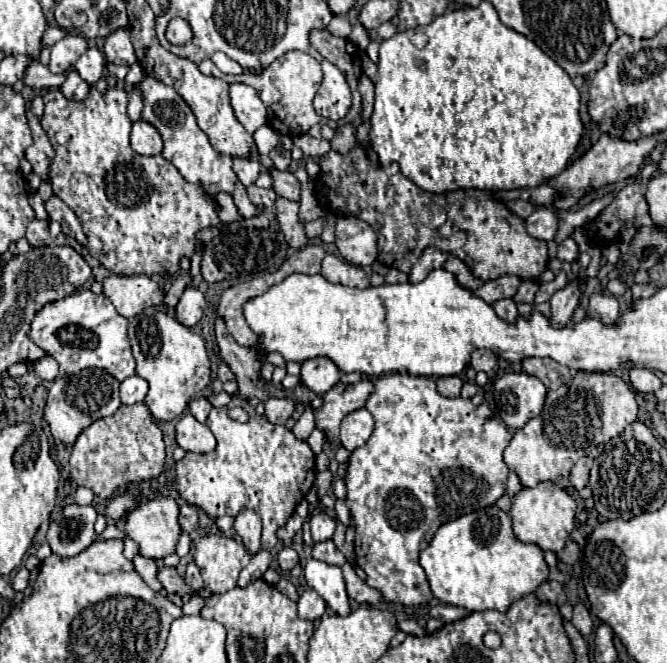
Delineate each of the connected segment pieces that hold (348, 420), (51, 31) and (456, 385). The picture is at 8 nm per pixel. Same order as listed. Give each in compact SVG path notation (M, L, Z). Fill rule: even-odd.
M357 409L349 413L341 423L341 445L347 451L363 447L375 429L375 419L367 409Z
M47 27L45 35L43 35L43 45L53 45L53 43L61 41L63 37L67 37L67 35L69 35L69 31L65 31L61 27Z
M457 375L439 377L439 379L437 379L437 391L439 391L443 397L459 397L461 385L463 385L463 381L461 381Z

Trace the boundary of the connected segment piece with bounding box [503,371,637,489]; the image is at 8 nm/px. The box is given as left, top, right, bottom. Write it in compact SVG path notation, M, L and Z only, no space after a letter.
M577 371L569 385L563 385L555 391L549 391L547 393L547 399L545 399L545 407L543 411L529 419L525 423L525 427L521 427L511 443L507 445L505 449L505 463L507 467L517 473L519 481L523 487L535 487L537 483L541 481L553 481L557 487L561 489L567 489L569 487L569 471L571 467L575 465L575 461L583 455L587 455L587 449L591 445L597 445L597 443L607 443L611 441L613 437L621 435L623 429L633 423L637 419L637 401L635 401L635 393L633 389L623 381L619 379L617 375L611 375L611 373L591 373L591 371Z

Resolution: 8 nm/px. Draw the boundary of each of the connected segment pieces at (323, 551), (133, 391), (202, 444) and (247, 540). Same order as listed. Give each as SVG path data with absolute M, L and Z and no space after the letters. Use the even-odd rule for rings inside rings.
M333 541L315 543L315 547L313 547L313 559L325 561L325 563L329 563L329 565L337 565L337 567L341 567L341 565L347 563L345 555L335 547Z
M139 375L127 377L121 387L119 387L119 395L121 395L121 403L123 405L135 405L139 401L145 399L147 395L147 383L145 379L141 379Z
M185 413L177 423L177 443L191 453L209 453L217 447L209 427L193 419L191 413Z
M241 511L241 515L235 517L235 531L243 539L249 555L255 555L261 549L261 519L255 511Z

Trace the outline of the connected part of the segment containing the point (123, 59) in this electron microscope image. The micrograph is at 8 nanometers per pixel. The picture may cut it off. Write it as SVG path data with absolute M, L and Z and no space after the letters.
M125 29L115 31L113 35L109 35L109 39L105 41L103 51L105 51L107 61L113 63L113 65L133 65L137 61L135 53L133 53L131 39L129 39Z

